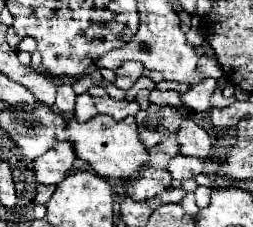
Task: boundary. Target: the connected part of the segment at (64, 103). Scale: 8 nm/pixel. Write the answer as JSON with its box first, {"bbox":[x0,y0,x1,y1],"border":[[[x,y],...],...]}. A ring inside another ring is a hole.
{"bbox":[56,85,76,113],"border":[[[60,85],[58,87],[58,97],[56,97],[56,107],[62,113],[72,113],[76,105],[76,93],[72,91],[72,85]]]}

